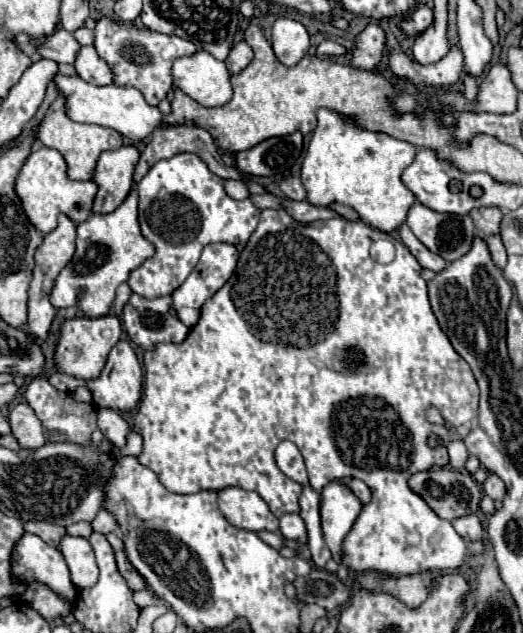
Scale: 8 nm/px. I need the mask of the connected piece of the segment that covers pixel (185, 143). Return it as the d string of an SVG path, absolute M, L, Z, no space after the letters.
M175 124L175 126L163 126L163 128L157 128L153 132L153 140L147 144L147 148L143 150L141 154L141 160L139 160L139 166L135 168L135 182L139 182L149 170L153 164L157 164L159 160L163 158L171 158L175 154L181 154L181 152L193 152L197 154L207 166L211 172L215 172L217 176L221 178L233 178L233 180L243 180L245 176L235 168L235 166L225 166L221 156L217 154L217 146L215 146L215 140L213 136L205 130L205 128L199 128L199 126L185 126L185 124Z

